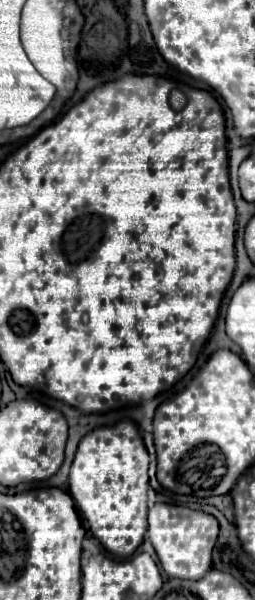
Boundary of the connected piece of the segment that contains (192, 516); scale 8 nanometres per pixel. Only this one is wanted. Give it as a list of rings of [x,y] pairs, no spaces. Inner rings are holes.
[[[155,504],[148,511],[147,536],[157,558],[171,578],[203,578],[211,568],[211,550],[217,541],[219,524],[211,514],[175,504]]]

